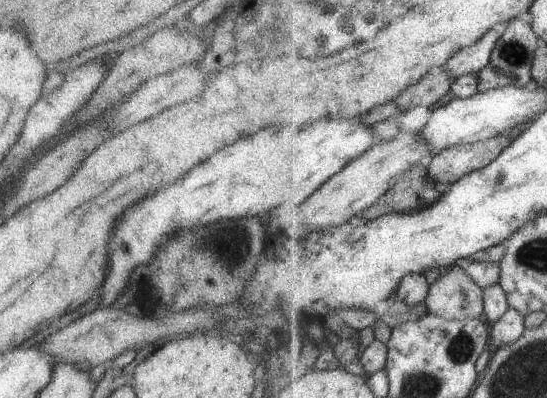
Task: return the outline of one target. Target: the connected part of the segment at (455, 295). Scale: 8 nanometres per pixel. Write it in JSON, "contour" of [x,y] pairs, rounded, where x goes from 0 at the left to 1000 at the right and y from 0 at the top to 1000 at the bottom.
{"contour":[[[834,663],[788,714],[777,784],[817,807],[878,802],[885,789],[885,741],[887,729]]]}

